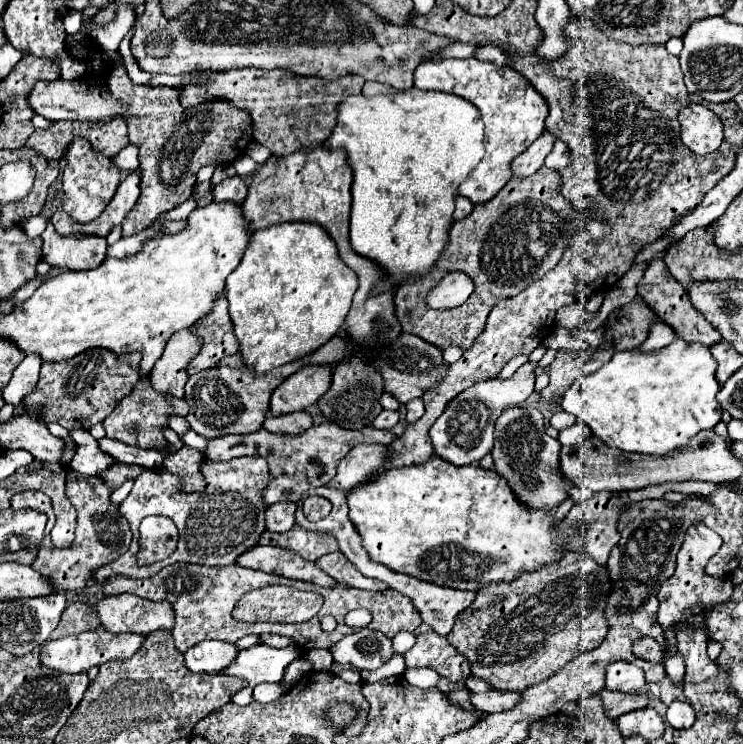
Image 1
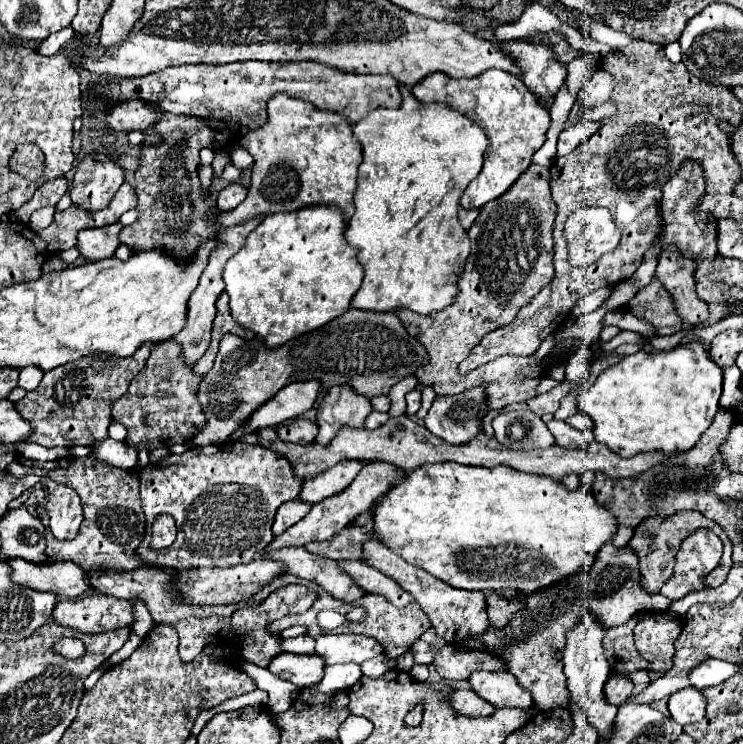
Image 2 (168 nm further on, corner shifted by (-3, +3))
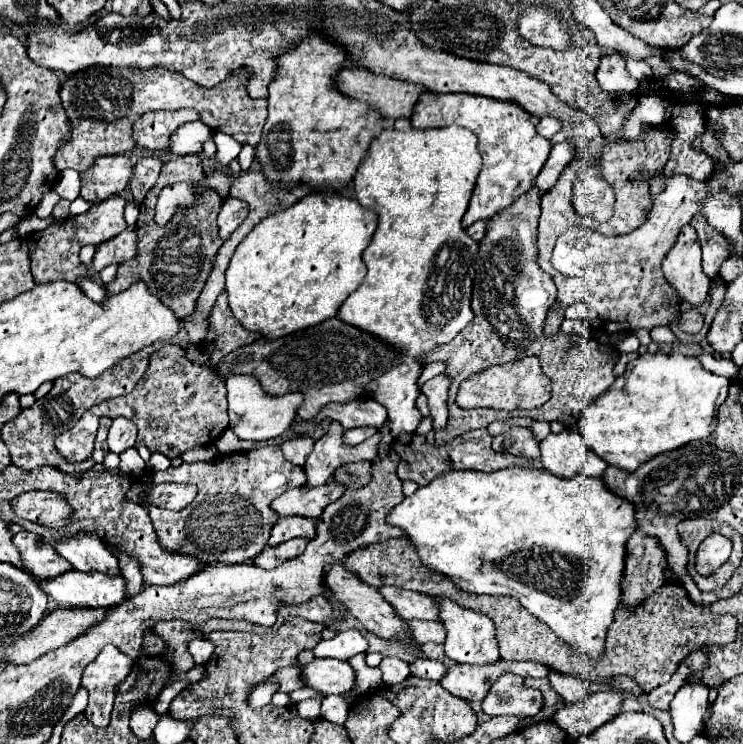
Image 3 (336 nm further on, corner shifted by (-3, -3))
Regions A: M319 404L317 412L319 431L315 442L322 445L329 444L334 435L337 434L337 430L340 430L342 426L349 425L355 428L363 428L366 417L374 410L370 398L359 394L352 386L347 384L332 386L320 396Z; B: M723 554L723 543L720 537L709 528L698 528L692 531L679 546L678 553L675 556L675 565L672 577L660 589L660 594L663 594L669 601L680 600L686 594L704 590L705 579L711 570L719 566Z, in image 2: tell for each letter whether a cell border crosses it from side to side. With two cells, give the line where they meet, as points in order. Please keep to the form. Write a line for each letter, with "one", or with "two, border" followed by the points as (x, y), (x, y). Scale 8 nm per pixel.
A: one
B: one

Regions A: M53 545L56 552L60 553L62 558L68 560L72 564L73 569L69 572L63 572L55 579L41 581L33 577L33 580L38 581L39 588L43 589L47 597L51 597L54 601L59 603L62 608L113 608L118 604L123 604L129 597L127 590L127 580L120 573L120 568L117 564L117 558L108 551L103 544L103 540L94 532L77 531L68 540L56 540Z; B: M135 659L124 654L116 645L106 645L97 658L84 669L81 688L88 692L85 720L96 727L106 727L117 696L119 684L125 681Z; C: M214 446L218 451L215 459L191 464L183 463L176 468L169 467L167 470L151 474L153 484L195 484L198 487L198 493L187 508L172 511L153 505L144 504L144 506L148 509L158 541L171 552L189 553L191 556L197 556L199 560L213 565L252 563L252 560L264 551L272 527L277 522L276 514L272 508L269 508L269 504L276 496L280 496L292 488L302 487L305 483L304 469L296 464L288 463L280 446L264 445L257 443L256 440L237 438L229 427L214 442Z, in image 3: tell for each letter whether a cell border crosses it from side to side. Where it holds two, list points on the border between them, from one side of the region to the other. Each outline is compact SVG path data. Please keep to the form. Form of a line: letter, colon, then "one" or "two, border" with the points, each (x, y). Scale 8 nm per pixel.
A: two, border (73, 569), (79, 571), (102, 571), (112, 575), (117, 572), (119, 573)
B: one
C: two, border (258, 443), (247, 451), (218, 455)

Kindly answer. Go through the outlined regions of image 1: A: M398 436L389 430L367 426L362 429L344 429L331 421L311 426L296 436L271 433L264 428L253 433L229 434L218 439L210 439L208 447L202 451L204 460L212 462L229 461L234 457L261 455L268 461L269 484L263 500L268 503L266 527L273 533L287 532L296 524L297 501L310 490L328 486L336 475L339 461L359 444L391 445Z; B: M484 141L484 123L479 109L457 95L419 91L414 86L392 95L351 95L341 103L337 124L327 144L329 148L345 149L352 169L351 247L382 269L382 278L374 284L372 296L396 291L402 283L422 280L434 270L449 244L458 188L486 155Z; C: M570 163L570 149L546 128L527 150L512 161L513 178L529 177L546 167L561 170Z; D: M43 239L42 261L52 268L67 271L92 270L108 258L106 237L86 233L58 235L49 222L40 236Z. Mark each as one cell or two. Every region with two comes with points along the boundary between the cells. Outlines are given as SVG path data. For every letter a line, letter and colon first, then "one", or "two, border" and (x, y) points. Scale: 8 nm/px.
A: two, border (296, 502), (279, 501), (268, 505)
B: one
C: two, border (558, 138), (554, 141), (552, 149), (546, 155), (543, 162), (544, 166)
D: one

